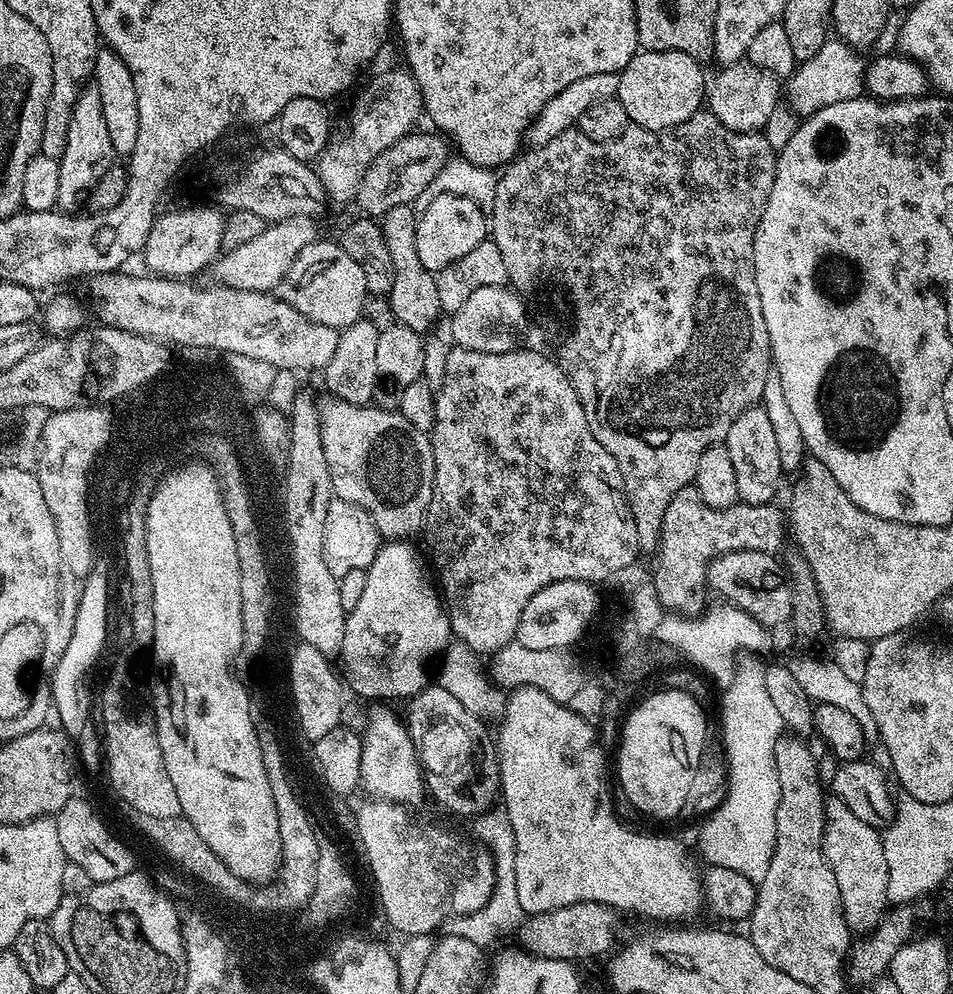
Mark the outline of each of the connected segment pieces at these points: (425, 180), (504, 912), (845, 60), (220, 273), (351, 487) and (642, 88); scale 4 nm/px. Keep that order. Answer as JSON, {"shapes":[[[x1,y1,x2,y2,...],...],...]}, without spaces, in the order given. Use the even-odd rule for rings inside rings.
{"shapes":[[[413,130,403,136,394,146,372,160,372,165,364,172,356,191,355,203,360,204,361,213,372,218,382,218,394,206,412,206,419,194,430,187,450,159,450,144,443,135,431,131]],[[491,808,473,819,472,828,475,836,483,843,485,851,492,857,494,886,486,906,470,916,457,916,449,919,444,926,449,936,466,938,468,942,486,948,500,934,517,933,526,919,518,901,518,880,515,873,517,866,517,842,514,840,513,827,510,826,508,811,504,808]],[[829,38,814,54,814,58,803,61,786,81,786,104,797,112,797,117,813,116,834,102,857,99,866,88,866,60,857,49,839,38],[861,91,861,92,860,92]],[[290,219,283,222,272,222,267,225,264,233,240,245,236,249,227,251,225,256,211,265,211,278,217,285,237,288,240,291,254,291,271,293,279,285,280,280,290,270,290,266,298,254,307,246,315,244,318,233,311,219]],[[331,394,325,395,325,397,325,400,321,399,318,404,320,409,320,433,322,434,322,448,325,451,327,469,330,470,333,495,368,511,381,537,390,540,402,540,408,538,408,535,415,531,417,533,423,527,424,516,433,494,433,450,431,439,425,433,415,431,414,426,410,426,410,422,406,422,406,418,400,415,399,411,387,412,386,409,374,408,375,406,360,407,347,404]],[[637,51,632,61,621,68,618,75,618,90,616,96,626,106,626,114,629,121,637,128,649,128,655,132,671,130,686,122,695,112,701,111,706,100,706,80,704,84,704,72,701,61,690,58,690,54,681,52,649,52]]]}

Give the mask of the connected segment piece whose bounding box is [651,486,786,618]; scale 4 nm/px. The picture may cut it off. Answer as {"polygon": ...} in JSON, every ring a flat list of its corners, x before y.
{"polygon":[[689,486,678,490,666,509,666,518,662,518,662,530,660,531,660,543,655,553,655,566,651,569,654,588,657,590,658,602,664,610,677,616,699,617,705,611,704,592,706,593,706,581,708,579,708,567,714,558,731,552,752,550,754,552,779,553,779,548,786,540,786,520,776,509,775,503,770,504,745,504,738,502,729,508,711,508,702,502,695,486]]}

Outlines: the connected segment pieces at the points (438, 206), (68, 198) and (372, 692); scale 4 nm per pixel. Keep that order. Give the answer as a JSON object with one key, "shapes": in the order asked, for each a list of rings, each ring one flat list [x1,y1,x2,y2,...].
{"shapes":[[[439,194,425,212,419,213,416,221,418,262,422,262,428,272,441,272,450,262,462,258,462,254,470,254,489,232,490,224,483,207,470,198]],[[94,86,85,87,74,106,74,114,70,118,70,126,68,127,66,146,64,147,64,152,60,155,59,162,60,177,58,178,58,202,56,203,56,208,65,214,72,214,75,213,74,210,79,204,83,205,85,203,89,192,99,182,106,170,110,170,112,165,114,165,110,130,106,130,106,118,102,114,102,98]],[[408,542,381,543,374,562,366,571,366,590,362,593,358,606,354,606,354,610,347,613,344,621,344,641,339,651,339,655,344,656,342,676,347,687,349,684,358,695,372,700,368,702,403,701,428,687,428,663,432,656,439,657,453,639,452,624,448,620,437,585,428,581,415,550]]]}

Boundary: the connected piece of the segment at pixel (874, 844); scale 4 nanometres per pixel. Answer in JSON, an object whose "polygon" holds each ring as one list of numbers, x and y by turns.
{"polygon":[[835,794,829,795,824,802,824,857,838,882,849,933,867,934,877,928,890,904,884,842,877,829,862,822,862,818]]}

